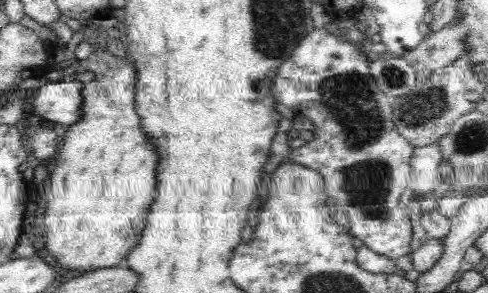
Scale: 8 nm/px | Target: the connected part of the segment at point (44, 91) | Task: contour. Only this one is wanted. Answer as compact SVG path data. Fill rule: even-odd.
M70 77L50 81L44 86L35 88L32 100L32 112L45 121L58 122L68 127L81 118L82 83Z

